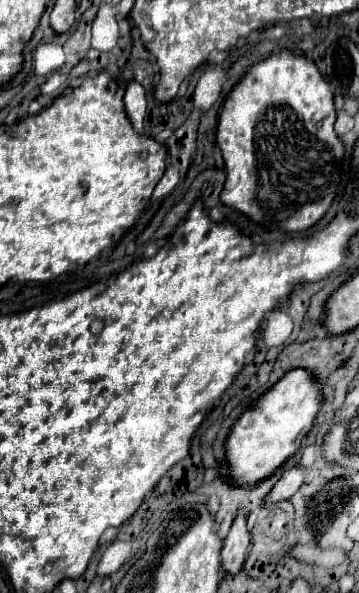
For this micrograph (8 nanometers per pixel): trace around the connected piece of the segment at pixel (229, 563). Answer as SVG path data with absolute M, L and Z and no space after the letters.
M239 513L229 535L223 541L221 551L221 565L225 575L237 575L249 555L249 529L247 529L247 515Z

